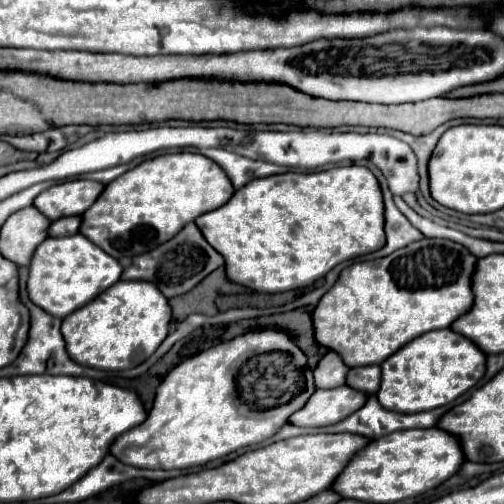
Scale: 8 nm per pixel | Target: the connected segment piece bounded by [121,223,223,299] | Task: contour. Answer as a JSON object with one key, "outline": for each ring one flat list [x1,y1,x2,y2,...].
{"outline":[[187,223,179,235,171,237,167,243,133,257,131,265,123,271,121,279,141,279,141,281,151,281,159,287,159,291,171,299,177,295,183,295,191,291,199,281,203,281,209,273,213,273,217,267,223,265,223,257,203,239,201,231,197,229,195,223]]}

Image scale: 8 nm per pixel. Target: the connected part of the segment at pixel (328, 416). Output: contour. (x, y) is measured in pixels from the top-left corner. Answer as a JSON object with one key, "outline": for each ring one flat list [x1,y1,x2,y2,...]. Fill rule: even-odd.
{"outline":[[347,385,335,389,319,389,315,391,315,395,311,395,301,411,287,419,287,423,297,427,333,425,363,407,363,401,367,401,367,395,353,391]]}

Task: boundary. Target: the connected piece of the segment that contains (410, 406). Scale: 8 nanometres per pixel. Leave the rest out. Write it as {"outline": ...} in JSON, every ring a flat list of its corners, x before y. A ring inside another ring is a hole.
{"outline":[[451,329,429,331,419,339,403,345,391,359,381,363,379,403,389,411,429,411,447,405,471,389,485,373,485,353,473,341]]}

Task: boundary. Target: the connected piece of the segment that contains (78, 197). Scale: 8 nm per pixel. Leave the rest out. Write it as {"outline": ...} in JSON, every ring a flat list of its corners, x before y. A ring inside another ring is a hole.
{"outline":[[75,179,49,187,35,197,35,207,49,219,61,219,67,215,83,215,101,195,103,185,99,181]]}

